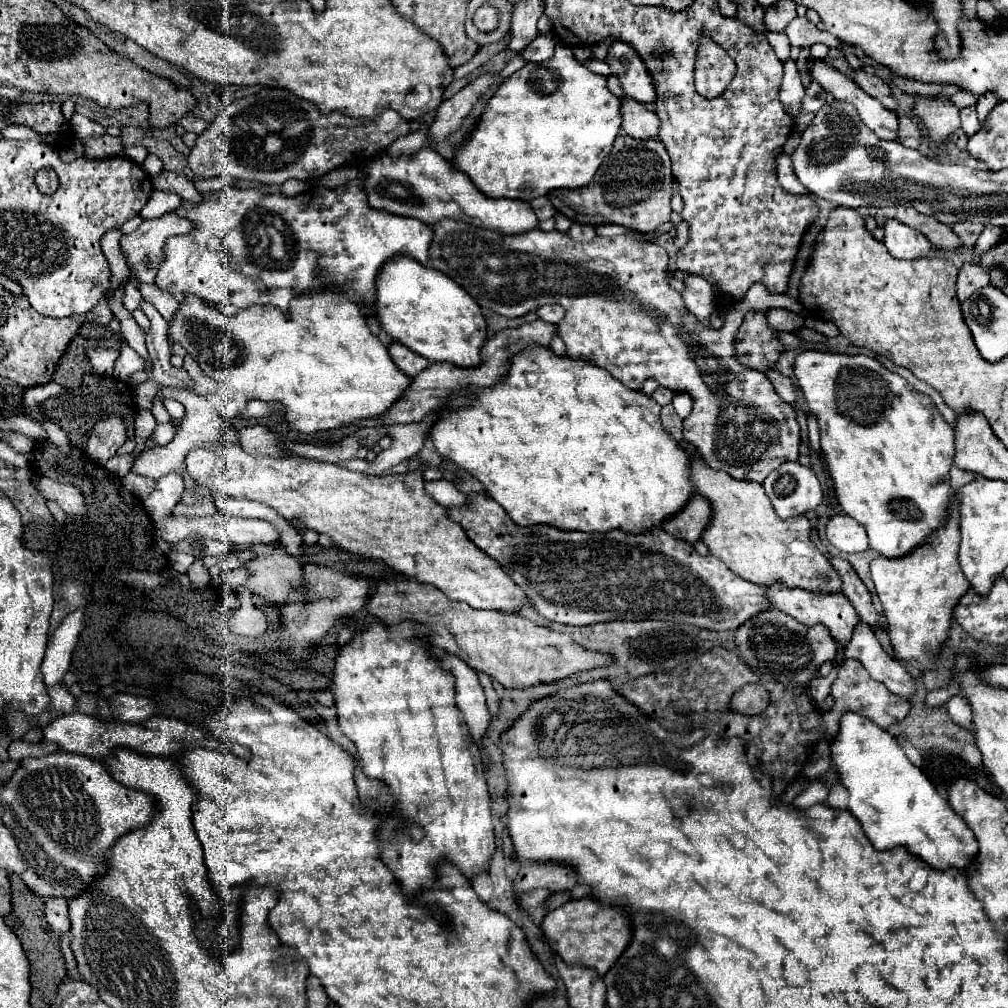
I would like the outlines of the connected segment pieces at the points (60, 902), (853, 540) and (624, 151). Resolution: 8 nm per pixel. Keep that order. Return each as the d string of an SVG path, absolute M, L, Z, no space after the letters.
M48 899L46 901L46 921L48 925L64 935L70 931L70 919L68 919L68 901L66 899Z
M834 515L826 525L828 541L844 553L860 553L868 549L868 537L862 525L848 515Z
M618 135L606 161L598 167L590 185L580 189L556 189L548 195L558 213L572 223L618 223L638 233L650 233L658 225L668 223L672 209L670 199L676 181L672 175L672 163L666 147L658 139L634 139Z

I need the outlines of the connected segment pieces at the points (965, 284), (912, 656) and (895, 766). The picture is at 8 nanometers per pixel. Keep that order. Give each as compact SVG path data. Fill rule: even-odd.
M964 263L960 267L958 283L956 283L956 293L958 293L960 301L964 301L966 297L970 297L970 293L974 293L986 285L990 285L990 277L988 277L988 271L984 271L980 265Z
M954 495L950 497L946 513L946 525L930 533L926 541L908 555L896 559L880 555L870 563L892 647L900 659L920 671L934 669L932 653L948 637L952 609L970 589L970 581L958 565L958 501Z
M846 711L840 719L838 733L830 741L830 763L838 773L838 781L850 793L848 809L860 821L866 837L876 849L892 849L904 845L912 855L918 855L922 861L936 869L966 869L968 863L974 859L976 837L970 833L968 825L950 809L948 801L936 791L930 779L904 755L896 739L886 729L880 729L878 725L870 723L870 719L854 711Z

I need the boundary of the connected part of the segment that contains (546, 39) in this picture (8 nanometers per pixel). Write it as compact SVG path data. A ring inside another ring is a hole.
M552 33L538 35L526 49L518 51L518 55L526 61L542 63L542 61L548 61L554 57L554 45L556 45L556 37Z

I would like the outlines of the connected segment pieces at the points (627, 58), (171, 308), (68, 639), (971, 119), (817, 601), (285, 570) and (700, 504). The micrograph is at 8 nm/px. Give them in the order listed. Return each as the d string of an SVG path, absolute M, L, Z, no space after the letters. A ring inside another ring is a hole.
M614 41L610 45L606 63L610 65L612 73L620 79L620 85L628 97L632 97L640 103L654 101L652 79L648 77L648 71L642 65L638 53L630 45L626 45L622 41ZM636 95L640 95L640 97L636 97Z
M138 281L138 289L140 289L142 297L148 299L166 319L172 319L176 307L178 307L178 301L174 301L174 297L170 293L162 291L156 283L148 285L148 283L142 283L142 281Z
M82 609L70 613L48 641L48 649L46 649L46 655L42 661L42 675L44 675L44 683L48 687L60 683L64 673L70 667L72 649L78 643L78 635L84 627L82 615L84 615Z
M976 105L960 109L960 119L962 119L962 131L964 131L968 137L970 137L974 131L980 129L980 121L978 121L978 113L976 113Z
M776 581L772 585L766 587L766 597L770 601L770 605L790 617L794 617L796 621L804 623L804 625L816 625L816 623L824 623L828 627L828 631L832 633L832 637L840 643L848 643L850 641L850 633L854 629L854 625L860 621L858 613L854 611L852 603L846 599L844 593L812 593L806 589L790 589L786 585L782 585L782 581Z
M270 543L270 547L272 555L260 555L248 561L246 587L272 605L278 605L286 601L290 589L304 583L304 573L298 559L288 555L282 543Z
M692 495L688 503L672 517L662 521L662 529L678 539L684 541L698 541L702 529L706 527L706 521L710 521L710 505L702 495Z

